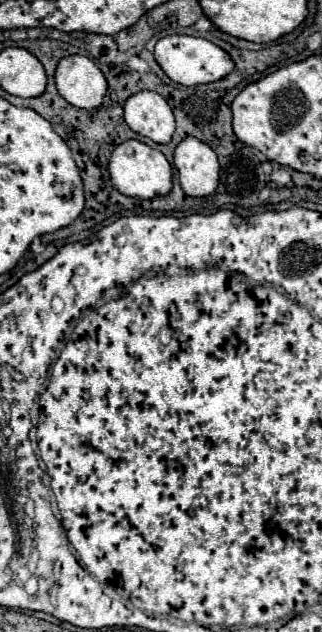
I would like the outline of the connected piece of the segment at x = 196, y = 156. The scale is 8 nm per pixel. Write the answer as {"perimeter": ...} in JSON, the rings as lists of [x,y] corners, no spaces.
{"perimeter":[[[184,138],[174,150],[182,190],[188,196],[208,196],[218,186],[220,164],[216,152],[198,138]]]}

